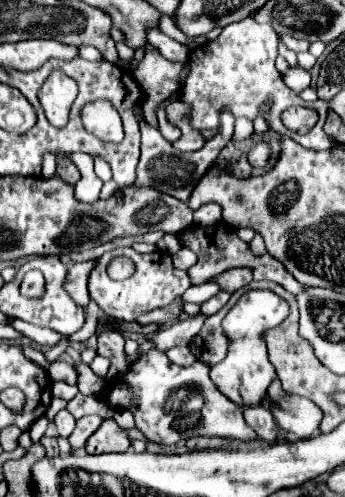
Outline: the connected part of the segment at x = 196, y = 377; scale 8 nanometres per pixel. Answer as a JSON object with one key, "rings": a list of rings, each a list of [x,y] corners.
{"rings":[[[150,350],[146,354],[142,354],[140,358],[136,358],[130,366],[126,374],[126,378],[118,381],[117,385],[112,386],[112,390],[108,391],[108,398],[105,399],[106,404],[111,408],[126,409],[134,415],[136,428],[140,432],[144,432],[144,436],[150,442],[156,444],[176,444],[180,440],[188,440],[192,436],[222,436],[222,438],[230,438],[230,440],[240,440],[240,442],[252,442],[256,440],[256,432],[244,422],[242,418],[242,410],[232,404],[232,400],[228,400],[210,380],[210,366],[208,364],[200,364],[194,362],[188,368],[176,366],[172,364],[164,352],[156,352]]]}

